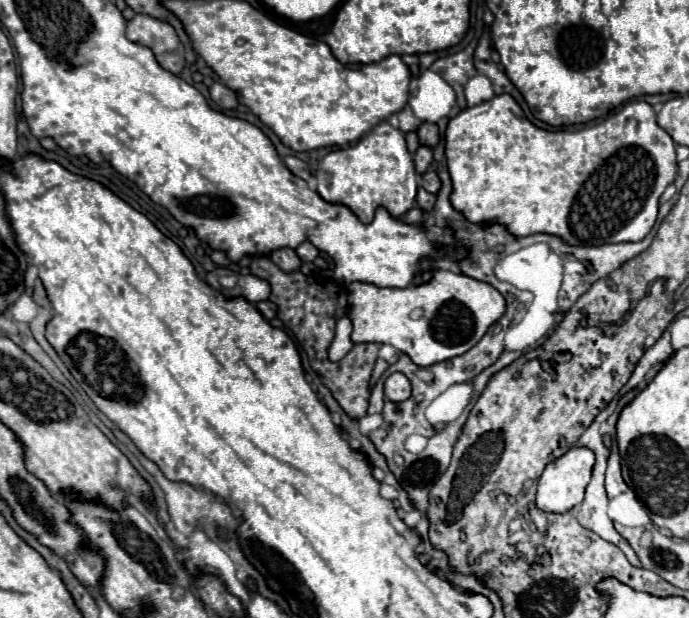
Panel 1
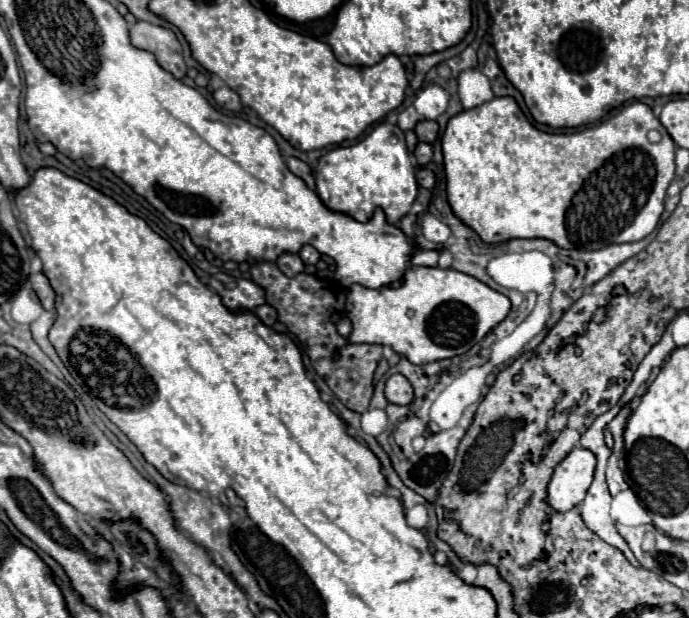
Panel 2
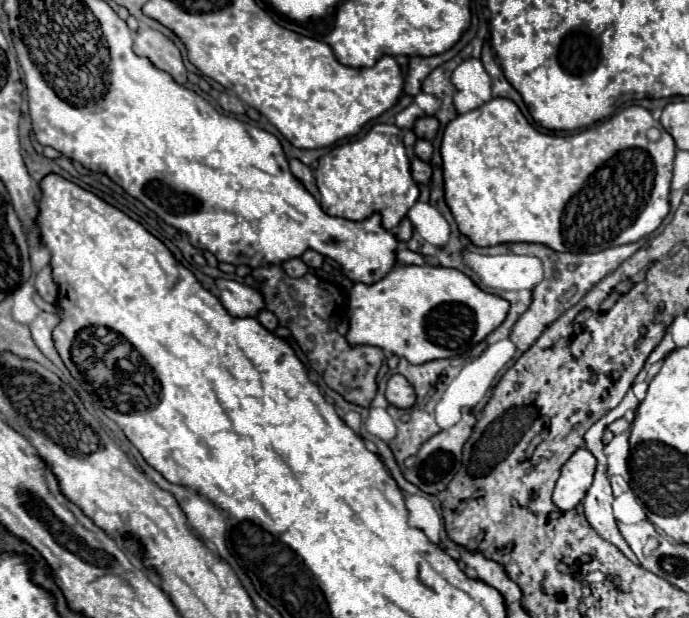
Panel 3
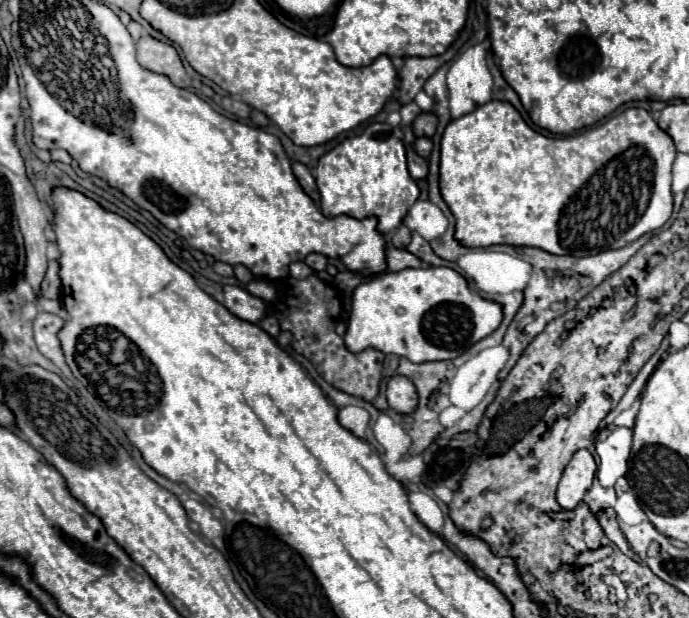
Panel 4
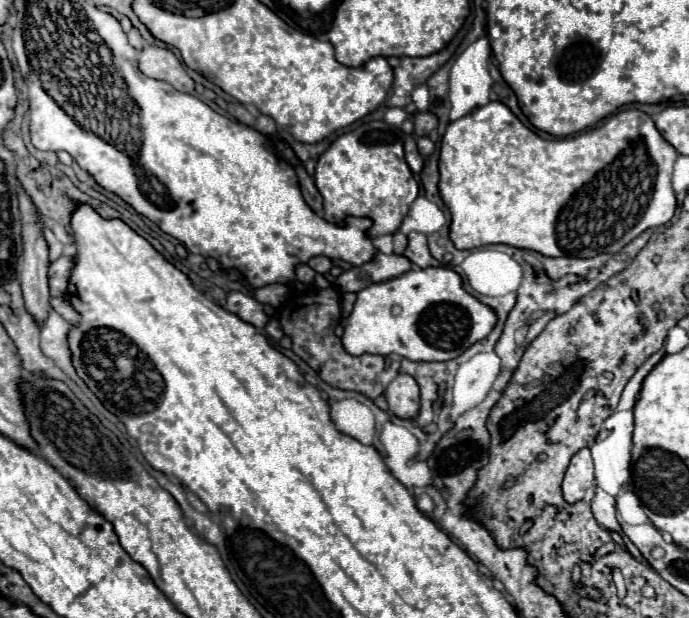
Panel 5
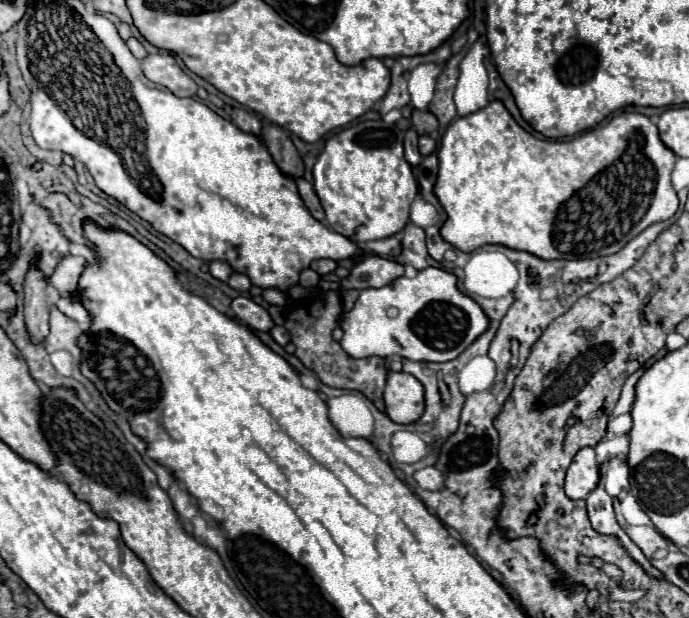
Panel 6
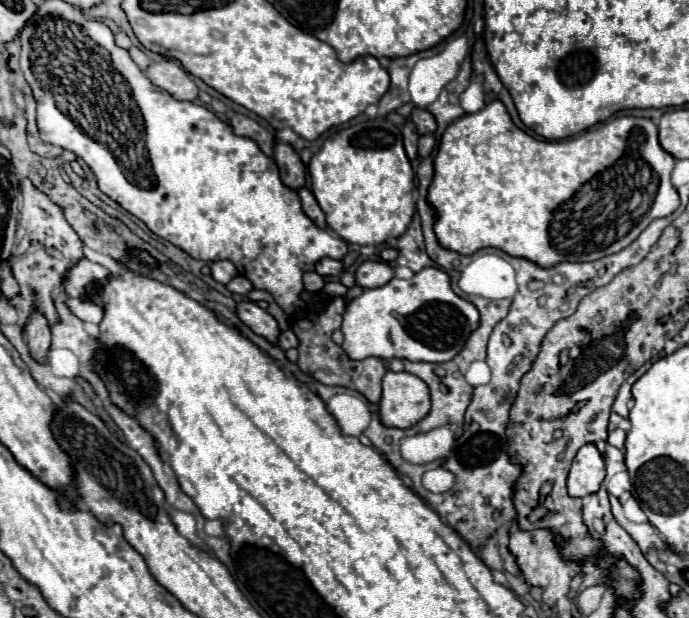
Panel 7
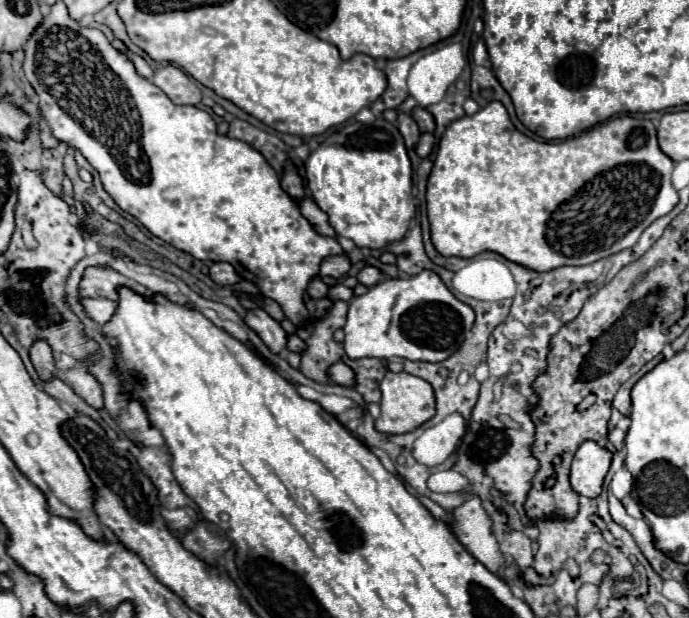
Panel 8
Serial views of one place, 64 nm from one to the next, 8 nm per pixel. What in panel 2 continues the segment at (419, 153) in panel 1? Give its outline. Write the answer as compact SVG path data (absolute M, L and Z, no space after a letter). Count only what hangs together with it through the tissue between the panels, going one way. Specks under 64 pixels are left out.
M420 142L420 144L416 146L416 150L414 150L414 156L416 156L416 164L418 164L420 168L424 168L424 166L432 160L432 148L430 148L430 144Z

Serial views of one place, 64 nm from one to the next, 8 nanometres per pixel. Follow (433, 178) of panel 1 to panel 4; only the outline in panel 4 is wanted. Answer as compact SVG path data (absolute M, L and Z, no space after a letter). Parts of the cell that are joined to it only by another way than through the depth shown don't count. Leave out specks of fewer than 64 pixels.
M408 152L408 170L412 172L414 180L424 180L428 176L428 162L416 152Z

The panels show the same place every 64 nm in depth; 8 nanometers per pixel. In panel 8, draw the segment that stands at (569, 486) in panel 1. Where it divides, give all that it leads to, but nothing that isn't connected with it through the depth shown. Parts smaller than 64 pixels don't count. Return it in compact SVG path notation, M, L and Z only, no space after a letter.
M584 442L572 462L570 486L576 494L596 498L602 492L604 476L610 468L612 452L600 448L596 442Z

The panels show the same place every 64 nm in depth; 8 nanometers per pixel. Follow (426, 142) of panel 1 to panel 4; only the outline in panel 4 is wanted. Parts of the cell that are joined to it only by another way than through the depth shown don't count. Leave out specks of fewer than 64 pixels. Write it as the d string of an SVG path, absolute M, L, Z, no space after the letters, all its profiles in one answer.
M422 112L422 114L414 120L412 128L414 128L414 134L416 134L416 136L432 138L434 132L436 132L436 124L438 124L438 118L436 118L432 112Z

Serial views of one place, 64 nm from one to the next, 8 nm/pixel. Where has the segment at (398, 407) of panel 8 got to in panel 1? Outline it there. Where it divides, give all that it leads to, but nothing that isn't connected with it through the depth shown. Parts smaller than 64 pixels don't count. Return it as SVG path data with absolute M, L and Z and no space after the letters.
M394 372L384 382L384 394L392 402L404 402L410 398L410 382L404 374Z

